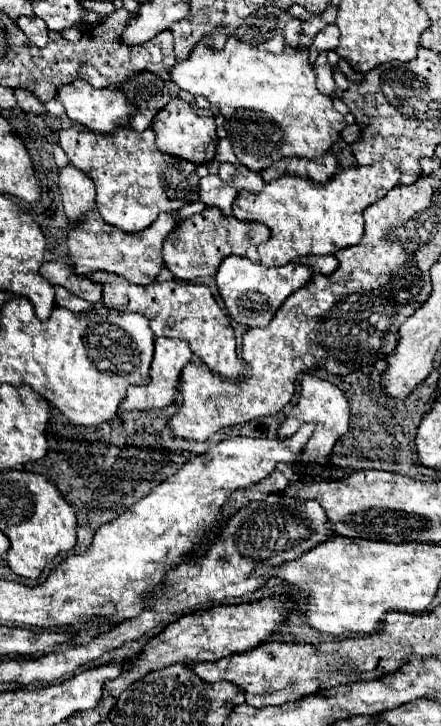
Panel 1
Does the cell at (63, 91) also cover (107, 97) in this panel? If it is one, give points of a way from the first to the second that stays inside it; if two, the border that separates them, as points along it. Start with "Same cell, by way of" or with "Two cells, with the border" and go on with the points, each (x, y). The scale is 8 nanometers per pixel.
Same cell, by way of (85, 100)

